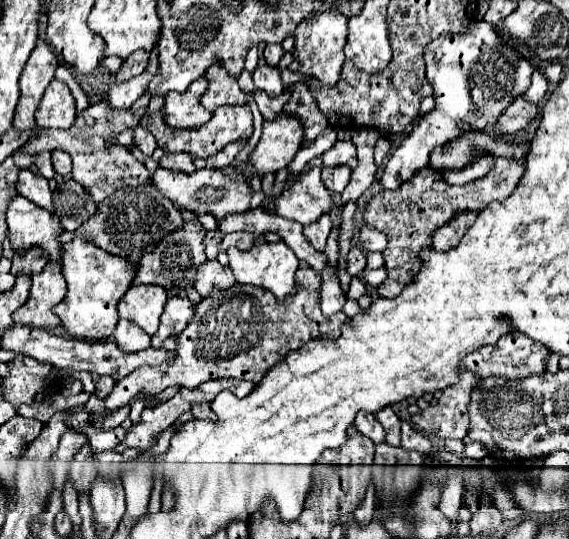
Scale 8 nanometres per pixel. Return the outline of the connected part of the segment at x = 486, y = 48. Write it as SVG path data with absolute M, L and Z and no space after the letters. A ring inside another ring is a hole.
M473 20L465 33L437 37L425 47L427 81L433 87L435 107L415 125L413 133L395 149L381 177L383 189L397 189L419 169L429 165L431 149L445 145L461 131L493 127L501 113L531 85L535 67L521 53L507 51L495 27L485 20ZM463 125L463 129L459 129Z

